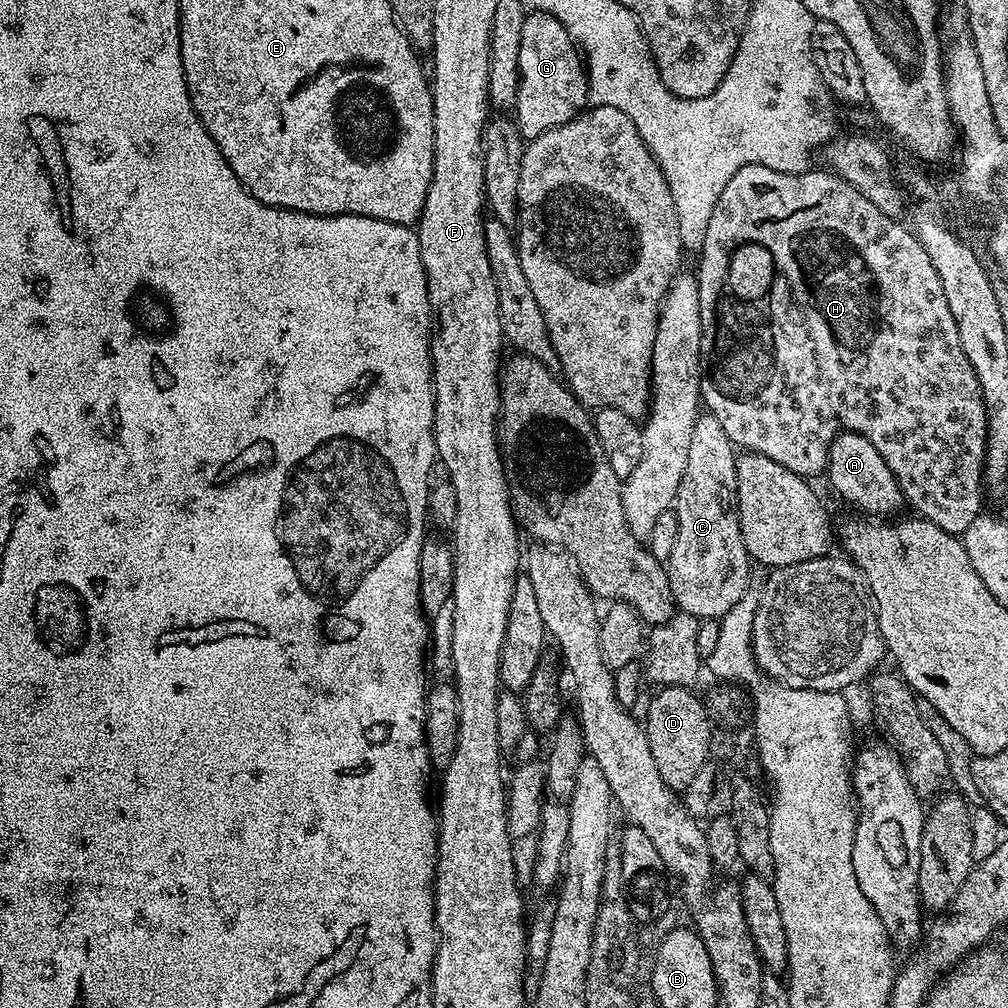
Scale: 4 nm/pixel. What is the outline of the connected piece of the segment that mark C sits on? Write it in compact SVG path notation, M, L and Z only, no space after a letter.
M711 414L697 415L694 432L690 434L690 454L686 457L686 470L682 470L682 482L678 482L678 494L674 511L677 518L677 538L674 550L666 561L673 591L675 607L682 612L701 618L721 618L745 598L748 588L748 564L750 557L742 542L738 510L736 509L736 458L738 452L732 440L722 430L722 422Z

